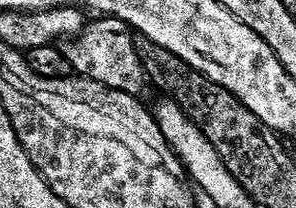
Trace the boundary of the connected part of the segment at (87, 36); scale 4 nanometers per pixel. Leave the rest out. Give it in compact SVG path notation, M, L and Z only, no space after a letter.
M97 17L80 35L60 44L61 52L71 61L78 76L94 79L108 87L140 96L145 87L145 67L137 56L137 43L129 24L112 17Z

